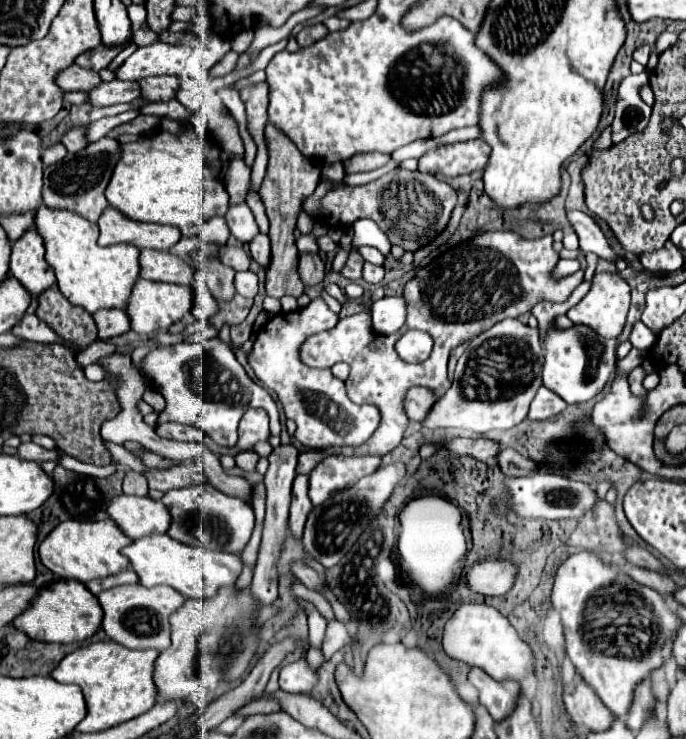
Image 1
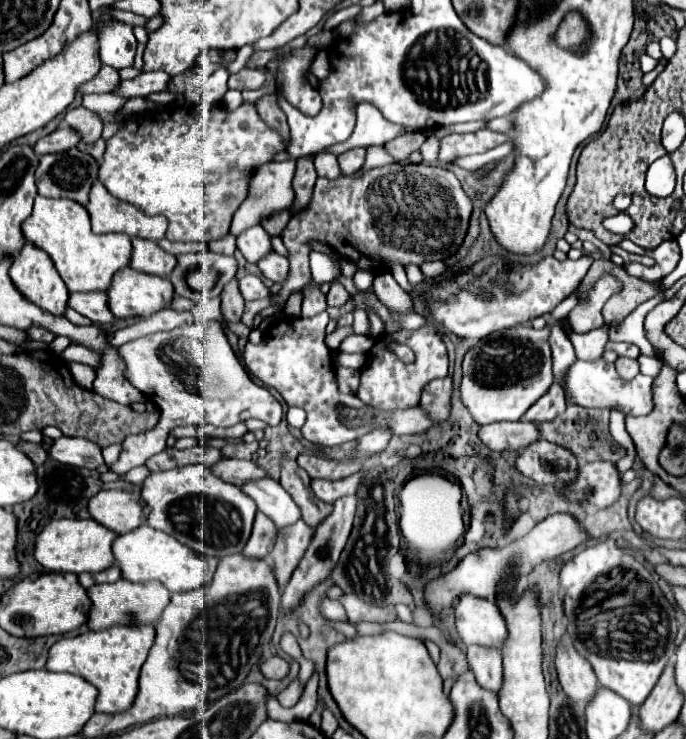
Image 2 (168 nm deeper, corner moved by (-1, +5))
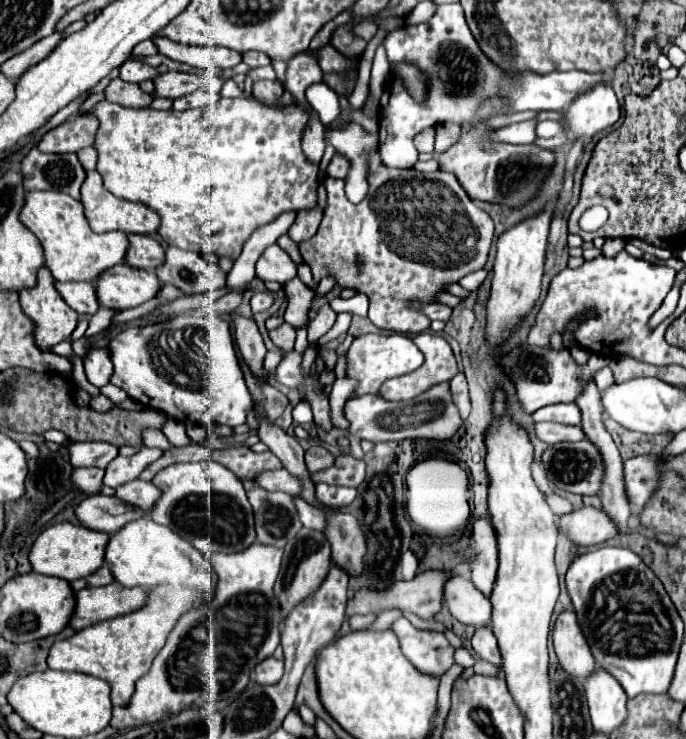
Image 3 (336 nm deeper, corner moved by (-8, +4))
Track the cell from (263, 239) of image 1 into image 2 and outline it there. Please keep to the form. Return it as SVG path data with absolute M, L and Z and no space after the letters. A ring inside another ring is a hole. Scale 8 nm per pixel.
M270 252L270 256L264 256L258 262L258 268L268 280L282 282L288 274L288 260L286 260L286 256L280 256L278 252Z

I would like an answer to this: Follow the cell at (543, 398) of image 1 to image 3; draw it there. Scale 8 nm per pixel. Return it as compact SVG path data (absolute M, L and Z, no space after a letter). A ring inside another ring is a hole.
M561 403L561 405L549 405L545 409L537 409L533 413L535 421L555 421L565 425L581 425L581 411L575 403Z

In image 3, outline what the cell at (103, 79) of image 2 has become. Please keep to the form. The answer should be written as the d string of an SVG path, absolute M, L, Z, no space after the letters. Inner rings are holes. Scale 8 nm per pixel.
M113 79L109 83L109 87L105 89L105 97L109 103L117 103L117 105L125 105L125 107L133 107L133 109L139 109L139 107L149 107L153 97L147 95L145 91L141 91L139 85L129 85L121 79Z

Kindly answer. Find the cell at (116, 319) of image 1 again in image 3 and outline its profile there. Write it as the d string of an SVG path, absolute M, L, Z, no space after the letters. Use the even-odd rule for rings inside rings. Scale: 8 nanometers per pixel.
M55 281L59 295L65 299L69 307L73 307L79 315L93 315L99 309L95 287L89 281Z

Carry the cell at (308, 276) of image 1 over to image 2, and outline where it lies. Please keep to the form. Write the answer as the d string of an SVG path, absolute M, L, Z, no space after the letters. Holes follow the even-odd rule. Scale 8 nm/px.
M310 280L310 284L302 290L304 302L302 302L302 316L316 316L322 310L326 310L326 294L320 290L320 286Z

